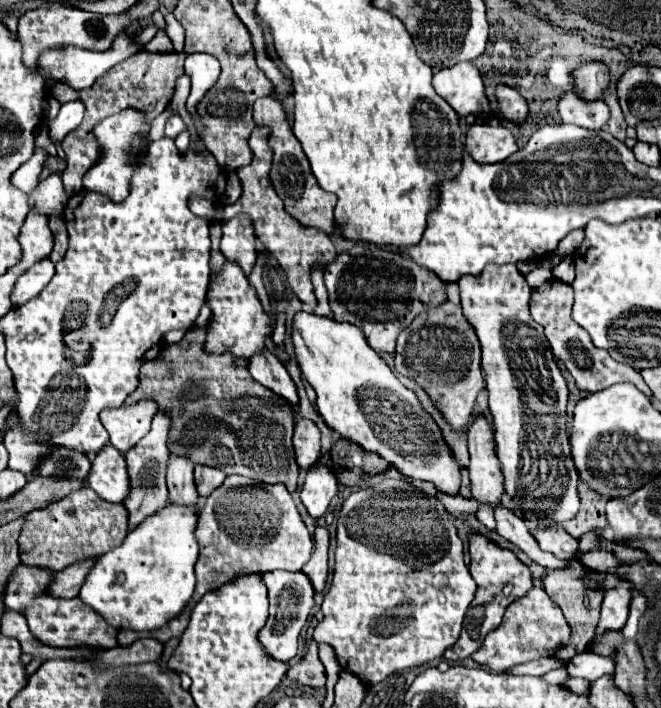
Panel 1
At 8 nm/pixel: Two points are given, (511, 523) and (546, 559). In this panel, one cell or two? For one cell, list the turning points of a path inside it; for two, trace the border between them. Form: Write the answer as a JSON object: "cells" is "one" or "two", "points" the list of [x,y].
{"cells":"one","points":[[545,559]]}

